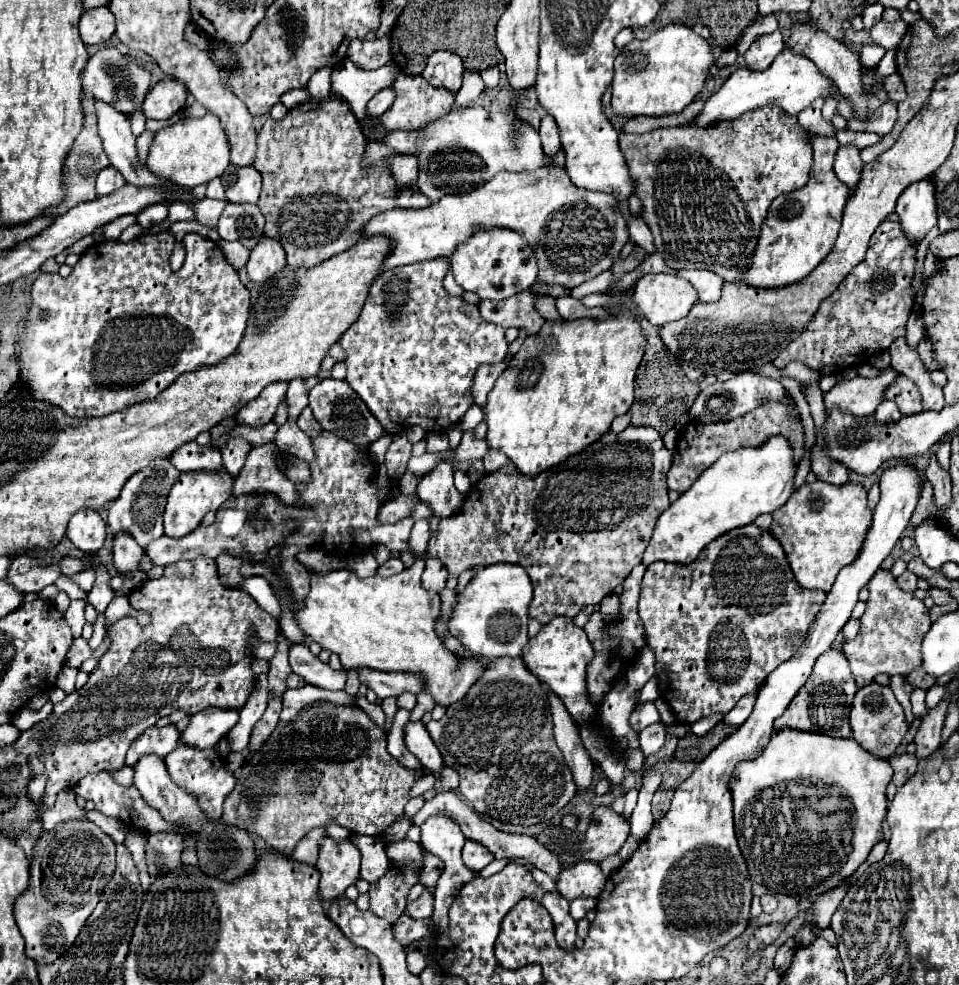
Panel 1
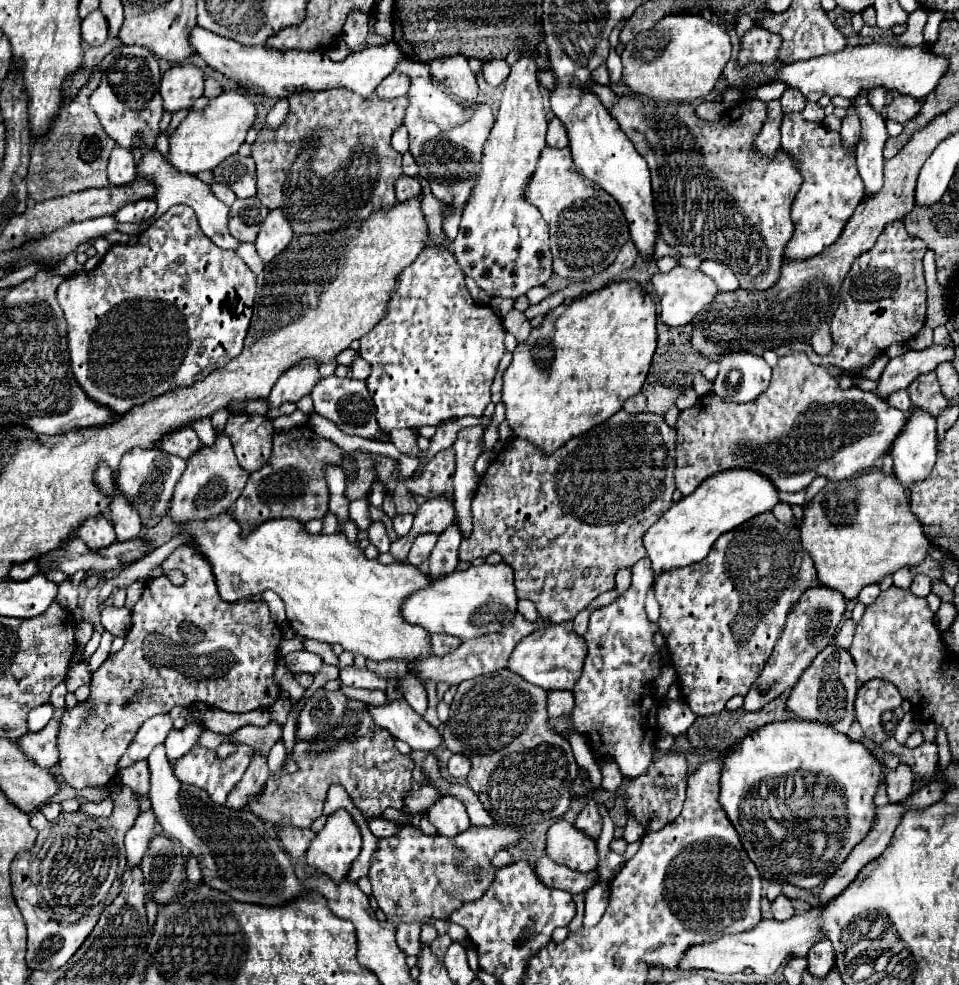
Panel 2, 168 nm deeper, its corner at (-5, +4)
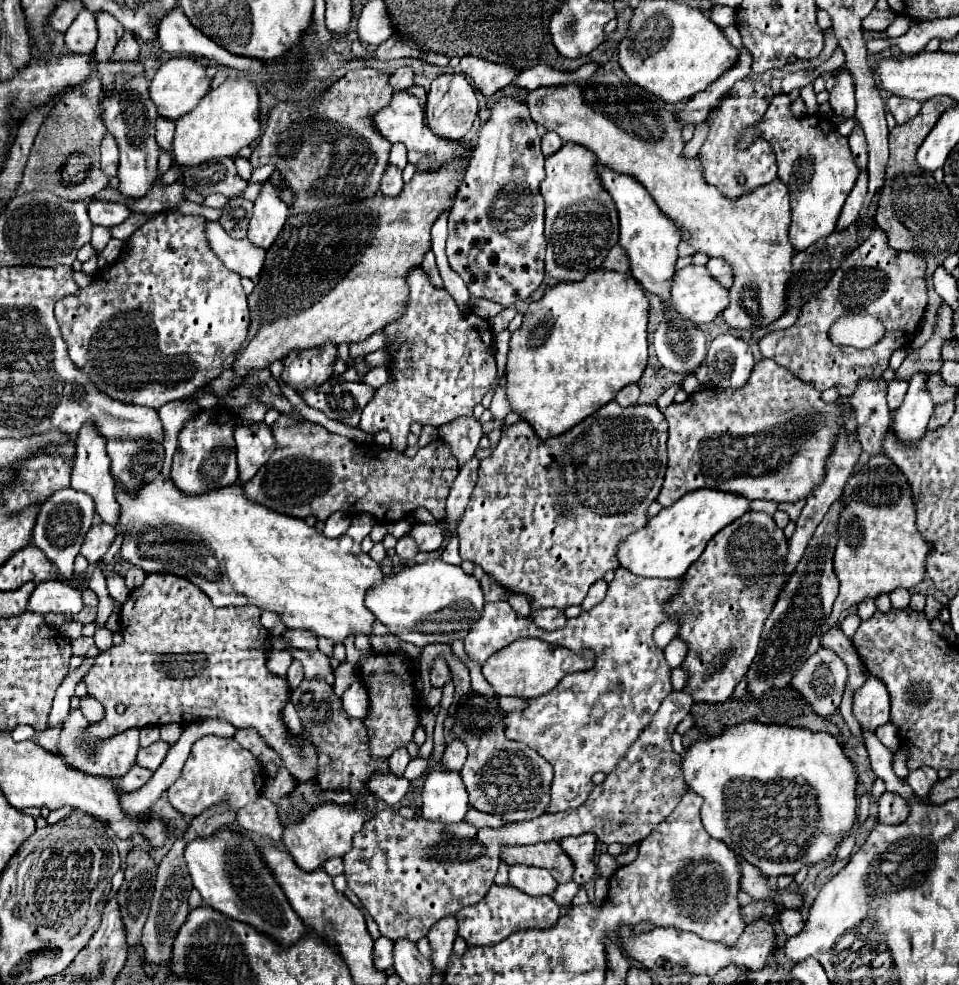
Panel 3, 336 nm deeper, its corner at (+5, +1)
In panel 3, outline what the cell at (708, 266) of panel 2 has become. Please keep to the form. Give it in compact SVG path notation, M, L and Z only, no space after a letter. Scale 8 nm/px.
M710 259L706 263L706 269L710 271L710 275L714 279L718 279L718 283L722 283L722 287L730 287L732 283L732 271L730 271L730 265L724 261L724 259Z

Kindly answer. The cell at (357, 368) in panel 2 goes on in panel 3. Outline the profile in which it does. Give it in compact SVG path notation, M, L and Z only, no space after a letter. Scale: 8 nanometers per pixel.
M376 367L376 369L368 369L362 375L362 381L370 387L380 387L382 383L386 383L386 367Z

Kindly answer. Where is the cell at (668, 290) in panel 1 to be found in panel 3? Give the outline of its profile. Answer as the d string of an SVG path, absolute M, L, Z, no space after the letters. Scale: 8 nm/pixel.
M688 265L674 273L666 303L672 313L678 313L694 323L708 323L724 311L726 303L728 291L708 275L706 267Z

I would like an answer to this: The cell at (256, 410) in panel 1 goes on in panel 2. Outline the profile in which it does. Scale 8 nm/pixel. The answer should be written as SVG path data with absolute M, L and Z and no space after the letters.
M304 360L304 364L294 364L284 372L284 376L278 378L274 384L268 400L270 406L276 408L282 402L298 402L302 396L308 396L312 388L318 384L320 364L312 364L310 360Z

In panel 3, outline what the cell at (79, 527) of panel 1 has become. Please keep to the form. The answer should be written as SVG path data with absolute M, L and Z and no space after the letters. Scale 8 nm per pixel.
M106 523L96 525L96 527L92 527L92 529L86 533L80 553L88 559L88 563L94 565L94 563L98 563L98 561L104 557L104 553L110 549L114 537L116 537L116 529L112 529L110 525L106 525Z

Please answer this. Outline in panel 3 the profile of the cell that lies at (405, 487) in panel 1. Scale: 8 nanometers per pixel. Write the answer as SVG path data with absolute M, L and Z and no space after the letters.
M280 415L276 419L276 423L272 425L272 435L276 439L276 449L272 457L258 469L258 473L248 483L240 485L244 489L244 495L254 503L262 503L276 513L298 519L314 515L318 521L326 521L336 511L366 511L372 513L376 521L396 521L404 519L410 511L418 507L426 507L436 519L442 519L442 515L446 515L446 497L458 475L458 463L454 463L450 447L446 447L442 439L434 439L430 445L418 449L414 457L406 457L391 448L374 449L374 445L354 443L348 437L326 431L322 425L310 421L296 421L288 415Z

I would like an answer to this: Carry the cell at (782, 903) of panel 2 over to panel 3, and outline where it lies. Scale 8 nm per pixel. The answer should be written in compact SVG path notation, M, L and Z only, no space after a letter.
M782 909L782 911L778 913L778 923L780 923L782 931L784 931L788 937L796 935L796 933L804 927L804 921L802 921L800 913L794 911L794 909Z

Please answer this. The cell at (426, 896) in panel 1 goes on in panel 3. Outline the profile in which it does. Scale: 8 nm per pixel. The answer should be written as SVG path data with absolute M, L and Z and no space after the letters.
M386 937L376 939L376 945L374 945L374 963L376 963L376 967L380 967L380 969L392 967L392 961L394 961L392 957L394 957L394 941L390 941Z

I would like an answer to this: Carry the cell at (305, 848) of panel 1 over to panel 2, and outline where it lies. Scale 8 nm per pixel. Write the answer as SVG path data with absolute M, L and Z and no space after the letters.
M280 828L278 834L284 850L294 858L306 854L306 848L314 836L316 834L310 828Z

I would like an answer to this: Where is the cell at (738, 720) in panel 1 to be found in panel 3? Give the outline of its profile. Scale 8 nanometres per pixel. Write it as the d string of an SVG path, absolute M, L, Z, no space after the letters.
M834 503L830 511L824 515L822 523L816 527L804 557L796 565L796 571L790 575L790 583L786 585L786 591L782 591L782 595L778 597L778 603L774 605L774 611L770 613L770 619L764 625L758 653L746 673L748 677L746 691L750 695L758 697L774 689L784 689L794 677L794 669L798 671L802 663L806 663L806 659L820 647L822 627L828 623L828 617L832 613L832 603L838 595L838 579L832 569L834 543L838 539L836 537L838 513L840 513L840 503Z

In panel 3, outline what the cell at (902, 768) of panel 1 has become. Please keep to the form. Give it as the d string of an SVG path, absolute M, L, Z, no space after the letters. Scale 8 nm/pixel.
M882 793L880 799L878 799L878 811L880 811L880 817L882 823L900 823L908 817L908 811L906 811L906 801L898 795L898 793Z

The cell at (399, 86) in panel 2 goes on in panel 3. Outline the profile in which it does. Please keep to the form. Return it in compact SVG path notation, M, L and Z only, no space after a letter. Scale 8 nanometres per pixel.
M402 67L402 69L398 69L398 71L394 71L394 73L390 75L388 83L390 83L390 87L392 87L394 91L402 91L402 89L414 85L412 79L414 79L414 71L412 71L410 67Z

